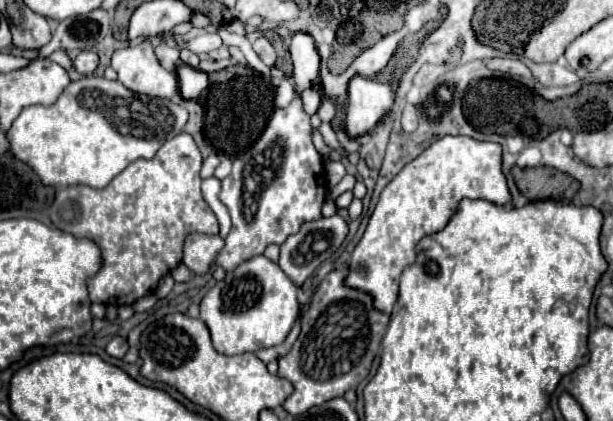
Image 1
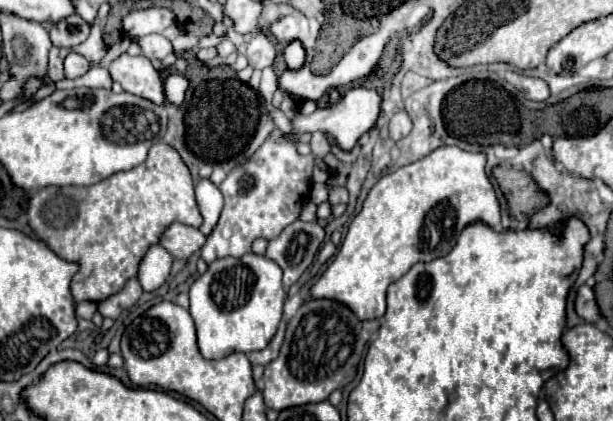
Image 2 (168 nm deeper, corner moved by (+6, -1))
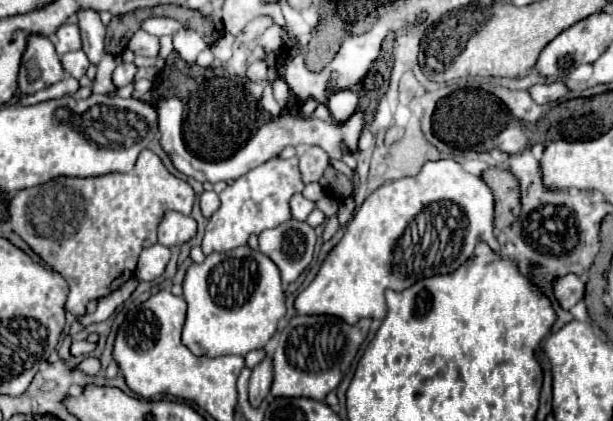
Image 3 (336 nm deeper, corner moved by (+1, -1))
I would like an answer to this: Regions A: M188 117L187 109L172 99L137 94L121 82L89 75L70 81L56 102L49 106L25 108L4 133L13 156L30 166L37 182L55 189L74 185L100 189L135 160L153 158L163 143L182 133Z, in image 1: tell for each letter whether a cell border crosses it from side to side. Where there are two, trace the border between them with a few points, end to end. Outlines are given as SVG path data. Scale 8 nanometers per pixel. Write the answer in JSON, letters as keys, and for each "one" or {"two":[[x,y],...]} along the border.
{"A":"one"}

